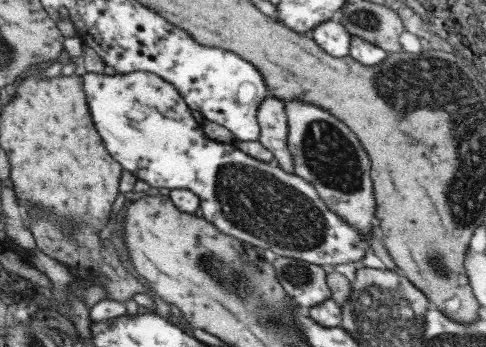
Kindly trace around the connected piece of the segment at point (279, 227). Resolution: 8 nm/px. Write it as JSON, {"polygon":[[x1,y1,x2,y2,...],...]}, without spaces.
{"polygon":[[133,71,131,73,116,73,113,75,107,75,102,72,81,72,83,77,83,92,86,96,86,101,93,119,93,123,99,131,99,135,103,137,103,143,109,151,109,155,118,161,125,171,133,173,138,180,142,179,146,181,150,187,167,187,167,189,189,189,193,193,196,193,200,199,200,207,203,211,203,219,209,221,209,223,215,225,220,233,233,237,238,241,241,241,245,245,250,245,256,249,263,251,265,249,271,249,277,256,290,257,291,259,298,259,306,261,307,263,325,265,325,264,338,264,338,263,356,263,360,265,361,261,365,258,366,251,369,247,367,241,361,241,361,233,358,233,357,229,353,229,349,223,345,223,337,213,333,213,331,209,327,209,327,205,323,203,323,199,319,197,315,187,311,183,307,183,302,177,298,175,289,174,283,171,275,163,259,161,257,158,253,158,246,153,243,153,241,149,237,149,237,144,223,144,217,141,213,141,203,133,202,125,199,122,200,117,189,108,181,98,181,95,177,92,177,87,165,79,161,79,159,75,149,71]]}

